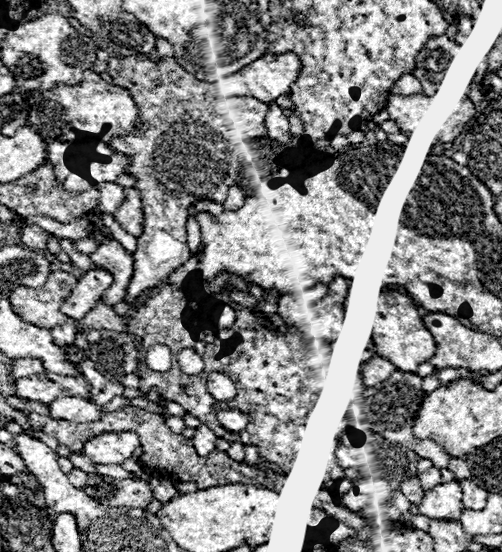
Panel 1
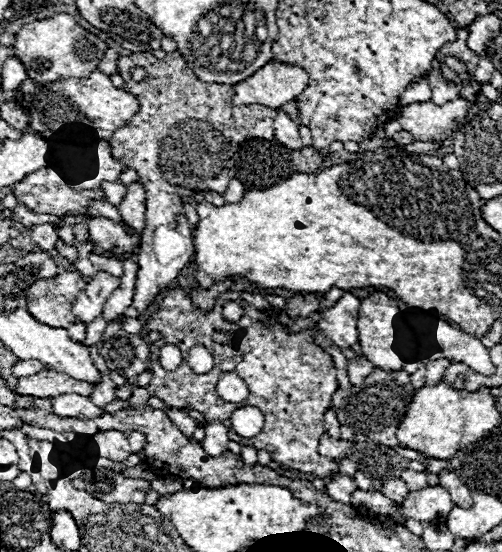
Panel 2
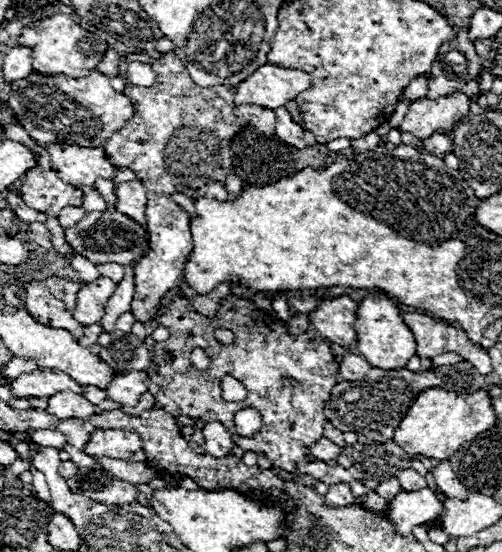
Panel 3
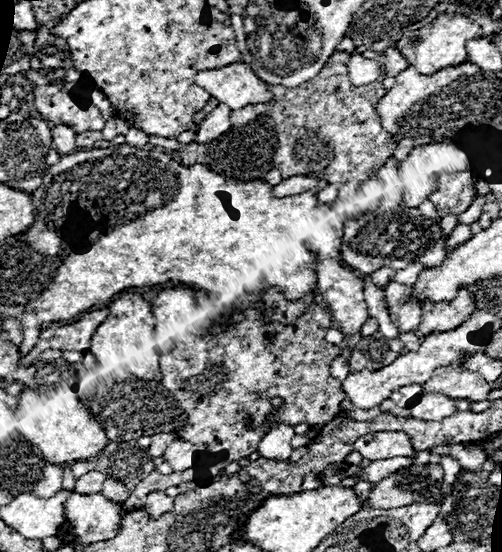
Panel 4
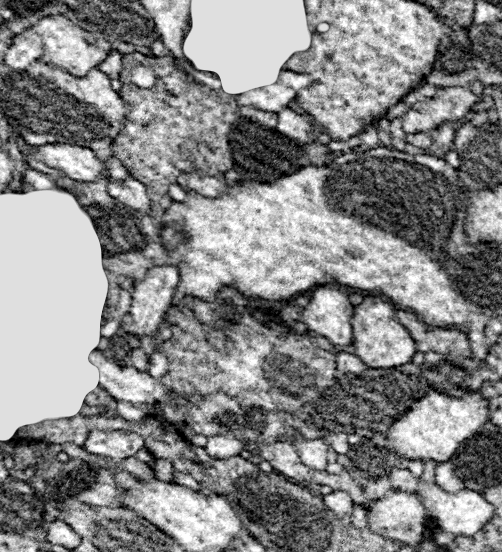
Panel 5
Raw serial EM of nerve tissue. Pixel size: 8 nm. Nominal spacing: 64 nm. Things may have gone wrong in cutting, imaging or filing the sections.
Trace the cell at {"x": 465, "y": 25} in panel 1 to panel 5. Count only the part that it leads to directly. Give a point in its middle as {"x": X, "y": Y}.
{"x": 486, "y": 13}

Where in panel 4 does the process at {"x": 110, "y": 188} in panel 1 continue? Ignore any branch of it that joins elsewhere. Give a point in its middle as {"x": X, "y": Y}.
{"x": 394, "y": 237}

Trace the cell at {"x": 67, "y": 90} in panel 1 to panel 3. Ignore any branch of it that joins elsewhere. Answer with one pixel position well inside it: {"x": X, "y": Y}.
{"x": 85, "y": 112}

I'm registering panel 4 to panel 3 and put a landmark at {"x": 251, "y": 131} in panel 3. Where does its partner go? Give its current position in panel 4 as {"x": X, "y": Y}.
{"x": 254, "y": 129}

